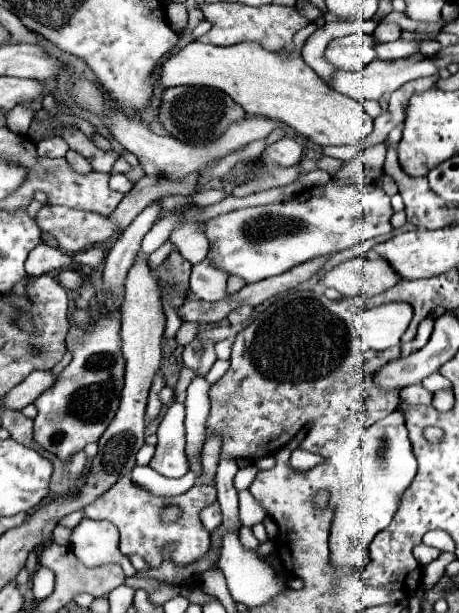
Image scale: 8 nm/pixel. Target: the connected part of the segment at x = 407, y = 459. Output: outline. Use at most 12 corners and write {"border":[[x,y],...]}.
{"border":[[400,411],[362,435],[364,471],[330,527],[332,563],[364,563],[418,471]]}

